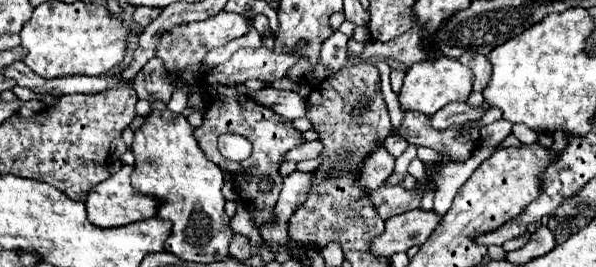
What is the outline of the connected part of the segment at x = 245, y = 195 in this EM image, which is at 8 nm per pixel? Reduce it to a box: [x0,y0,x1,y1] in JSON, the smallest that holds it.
[195,47,303,225]

